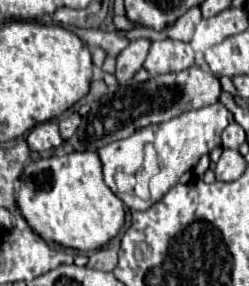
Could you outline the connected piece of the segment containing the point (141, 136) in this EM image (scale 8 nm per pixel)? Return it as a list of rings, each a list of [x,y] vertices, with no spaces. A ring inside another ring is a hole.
[[[140,129],[128,139],[120,139],[98,149],[98,157],[104,165],[104,181],[116,195],[118,187],[115,177],[118,167],[124,169],[126,173],[136,171],[142,165],[142,157],[144,157],[142,149],[148,143],[148,139],[152,139],[152,135],[148,137],[148,129]]]

